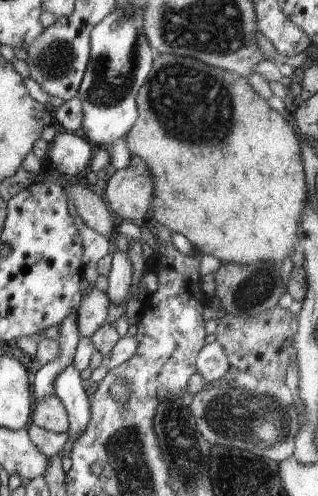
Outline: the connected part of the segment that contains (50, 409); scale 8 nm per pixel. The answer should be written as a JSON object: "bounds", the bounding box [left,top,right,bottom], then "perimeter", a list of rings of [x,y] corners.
{"bounds":[30,394,69,434],"perimeter":[[[48,394],[36,401],[30,423],[57,434],[67,433],[69,417],[58,396]]]}

